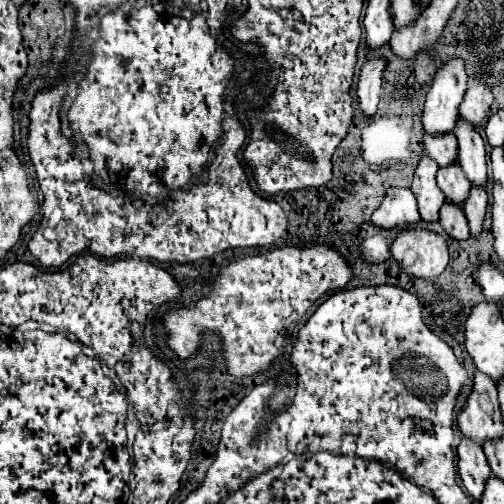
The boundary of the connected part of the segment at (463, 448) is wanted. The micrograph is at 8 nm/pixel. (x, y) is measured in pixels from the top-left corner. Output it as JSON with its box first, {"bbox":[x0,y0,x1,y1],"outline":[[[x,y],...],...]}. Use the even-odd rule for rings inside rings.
{"bbox":[457,436,491,500],"outline":[[[461,436],[457,456],[459,456],[457,466],[459,466],[463,486],[475,500],[479,500],[479,496],[483,494],[483,482],[487,482],[487,478],[491,476],[491,468],[487,464],[483,448],[475,444],[471,438]]]}

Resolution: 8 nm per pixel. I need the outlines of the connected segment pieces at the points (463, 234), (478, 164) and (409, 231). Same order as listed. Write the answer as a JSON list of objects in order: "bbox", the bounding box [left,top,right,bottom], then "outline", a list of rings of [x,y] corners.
[{"bbox":[441,202,469,240],"outline":[[[443,202],[443,208],[441,208],[441,226],[443,230],[453,236],[455,240],[467,240],[469,236],[469,224],[467,224],[467,216],[463,212],[461,206],[453,204],[453,202]]]},{"bbox":[453,118,487,184],"outline":[[[457,118],[453,134],[457,136],[457,160],[463,164],[471,184],[487,184],[487,164],[485,164],[485,142],[479,130],[465,118]]]},{"bbox":[389,226,449,276],"outline":[[[419,226],[399,230],[389,250],[399,266],[413,276],[439,276],[449,262],[447,238]]]}]

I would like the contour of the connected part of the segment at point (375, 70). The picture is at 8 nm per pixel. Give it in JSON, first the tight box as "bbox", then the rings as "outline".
{"bbox":[357,58,387,116],"outline":[[[369,58],[369,60],[361,66],[357,96],[359,96],[361,110],[363,110],[367,116],[373,116],[373,112],[377,110],[379,90],[381,90],[381,80],[383,80],[385,64],[387,64],[385,58]]]}

